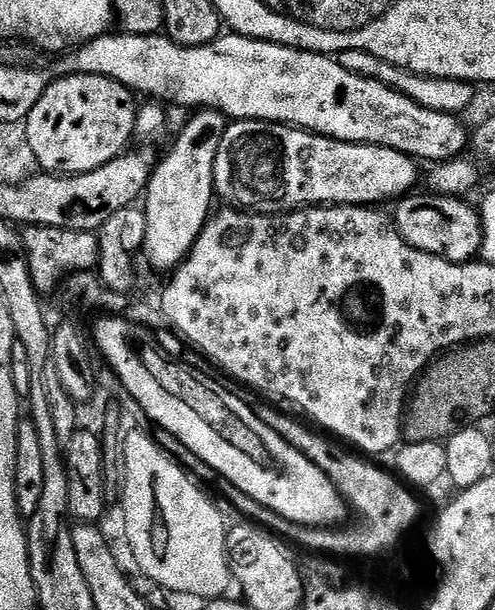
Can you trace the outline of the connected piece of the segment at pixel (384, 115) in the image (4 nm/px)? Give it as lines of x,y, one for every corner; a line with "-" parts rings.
110,31
78,45
54,61
57,61
53,65
54,78
99,75
132,89
134,94
141,96
142,93
145,99
186,105
189,111
220,109
226,118
233,121
275,121
279,125
307,129
311,133
318,133
320,137
330,137
336,141
391,147
421,163
449,161
452,157
462,156
471,141
470,130
461,126
460,116
431,111
415,103
415,99
407,99
407,95
375,79
347,71
347,67
340,65
332,56
312,53
306,49
293,49
290,45
276,45
270,41
256,41
253,37
243,37
232,31
207,45
190,49
177,45
161,33
135,35

